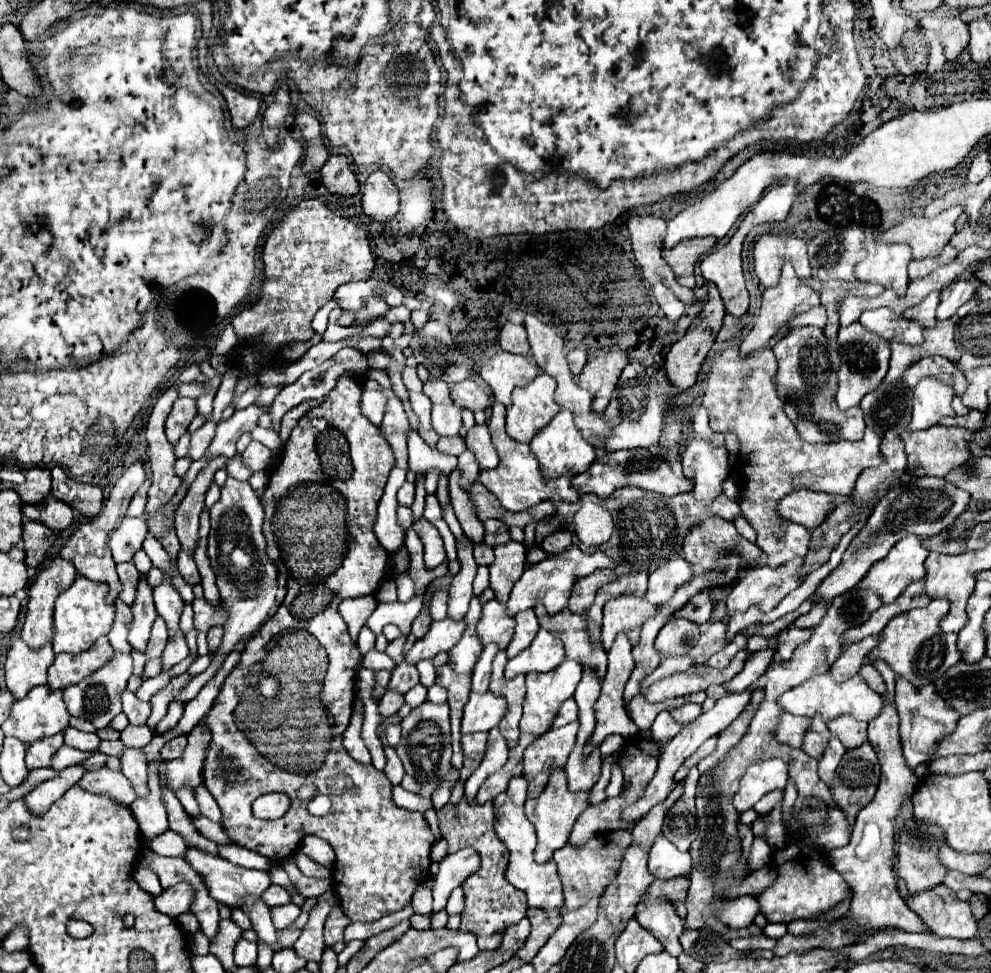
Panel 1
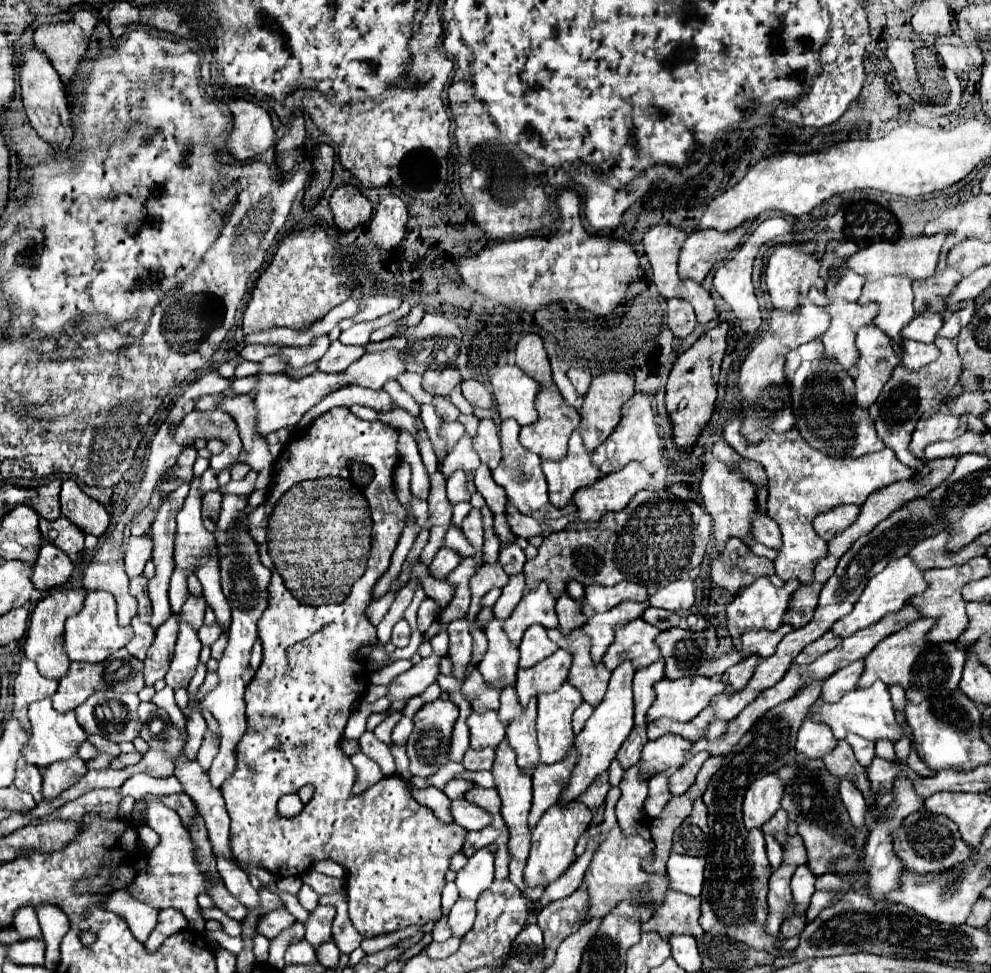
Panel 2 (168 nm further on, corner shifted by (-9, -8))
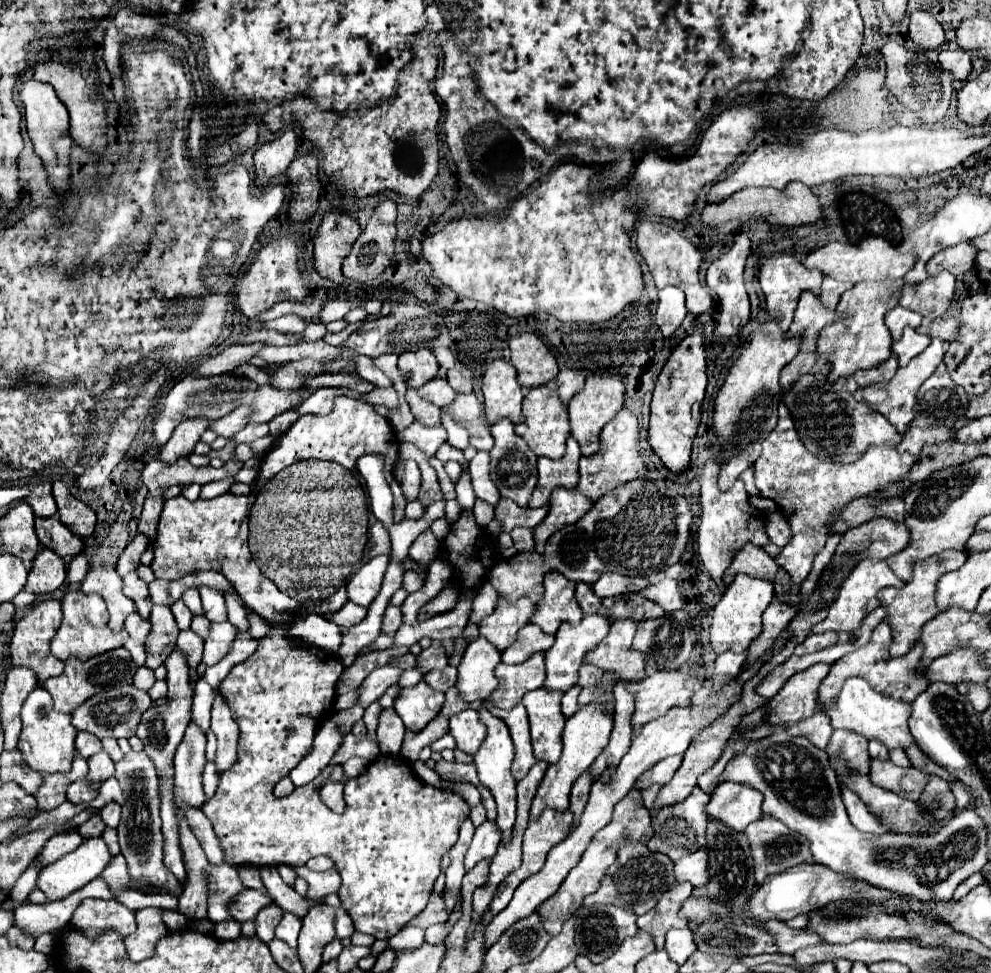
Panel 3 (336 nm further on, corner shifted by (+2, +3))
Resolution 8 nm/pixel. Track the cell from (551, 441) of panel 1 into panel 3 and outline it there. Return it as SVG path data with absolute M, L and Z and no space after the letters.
M568 436L566 454L558 460L538 458L538 484L530 498L530 506L544 506L554 488L574 488L578 484L578 460L580 460L578 442Z

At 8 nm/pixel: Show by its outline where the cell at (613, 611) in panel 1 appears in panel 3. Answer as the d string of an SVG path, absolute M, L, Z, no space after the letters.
M624 618L616 620L608 636L586 654L586 662L598 666L600 670L614 672L618 680L642 680L644 674L644 656L642 652L632 650L632 638L636 634L636 620Z

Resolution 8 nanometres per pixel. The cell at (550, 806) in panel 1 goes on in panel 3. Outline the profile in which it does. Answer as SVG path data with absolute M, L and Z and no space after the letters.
M544 810L536 820L530 820L528 822L528 828L524 832L524 846L522 846L522 866L514 872L510 872L504 882L496 888L496 894L494 894L494 900L490 902L490 912L498 914L502 912L508 902L512 900L512 894L514 890L518 888L520 882L524 882L526 878L530 878L532 874L540 872L544 862L546 862L546 854L556 846L560 844L568 834L570 834L570 828L572 828L572 812L570 810L564 810L564 812L556 812L556 810Z

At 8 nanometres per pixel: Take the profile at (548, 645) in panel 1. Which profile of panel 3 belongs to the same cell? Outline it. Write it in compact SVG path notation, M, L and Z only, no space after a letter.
M536 652L526 662L514 666L500 662L496 668L496 676L500 680L500 686L494 690L494 694L490 694L490 700L494 702L494 706L510 710L522 700L526 692L544 684L544 652Z

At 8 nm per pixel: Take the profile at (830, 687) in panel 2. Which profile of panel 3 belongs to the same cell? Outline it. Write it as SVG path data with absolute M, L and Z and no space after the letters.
M814 664L806 672L794 674L778 696L768 702L770 724L790 726L816 712L818 686L828 676L828 664Z

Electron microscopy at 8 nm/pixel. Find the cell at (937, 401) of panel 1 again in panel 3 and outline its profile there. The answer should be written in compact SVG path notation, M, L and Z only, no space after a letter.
M910 426L904 432L904 440L898 444L898 452L910 452L910 454L918 456L924 444L936 444L936 442L944 442L944 440L952 440L948 428Z

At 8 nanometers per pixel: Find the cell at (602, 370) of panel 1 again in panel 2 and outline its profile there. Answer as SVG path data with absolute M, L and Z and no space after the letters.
M611 371L611 373L603 373L599 377L595 377L591 381L591 389L585 395L583 407L581 407L581 435L585 441L585 447L589 451L595 451L617 427L617 423L621 421L621 407L625 403L625 399L629 399L629 395L633 395L633 377L621 371Z

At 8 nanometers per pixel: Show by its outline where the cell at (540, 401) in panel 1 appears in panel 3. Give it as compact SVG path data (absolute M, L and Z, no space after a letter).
M548 386L530 388L528 394L524 396L524 418L526 420L522 424L516 424L514 430L518 436L526 440L526 444L536 452L536 456L562 458L566 448L566 436L570 434L570 424L568 424L568 410L558 398L558 392L550 390Z

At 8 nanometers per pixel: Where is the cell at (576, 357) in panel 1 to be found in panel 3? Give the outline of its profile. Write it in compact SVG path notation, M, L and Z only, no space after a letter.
M566 366L560 368L560 372L558 372L558 376L556 376L556 382L558 382L560 400L562 400L564 404L568 404L570 398L572 398L578 390L584 388L584 376L582 376L582 372L570 370L570 368L566 368Z

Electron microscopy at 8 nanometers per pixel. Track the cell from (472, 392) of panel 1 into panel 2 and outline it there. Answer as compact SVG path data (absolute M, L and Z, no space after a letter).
M467 379L467 381L461 383L461 389L463 389L463 397L465 397L471 405L475 405L475 407L485 407L485 409L489 409L489 407L493 405L491 393L489 393L487 387L481 385L479 381Z

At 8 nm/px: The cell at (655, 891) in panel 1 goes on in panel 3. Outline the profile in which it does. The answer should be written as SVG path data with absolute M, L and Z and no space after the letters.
M686 882L674 884L672 888L668 888L662 894L658 904L650 912L646 912L644 916L638 916L638 928L652 934L658 950L664 948L664 934L670 928L688 926L688 922L684 918L680 918L678 912L690 896L692 896L692 886L690 884L686 884Z

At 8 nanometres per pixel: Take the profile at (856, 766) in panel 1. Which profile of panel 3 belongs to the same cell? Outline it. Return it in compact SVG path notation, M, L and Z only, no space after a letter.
M872 758L868 776L876 786L890 790L898 796L906 796L908 800L918 800L928 782L928 776L912 766L902 768L896 766L892 760L878 760L878 758Z

